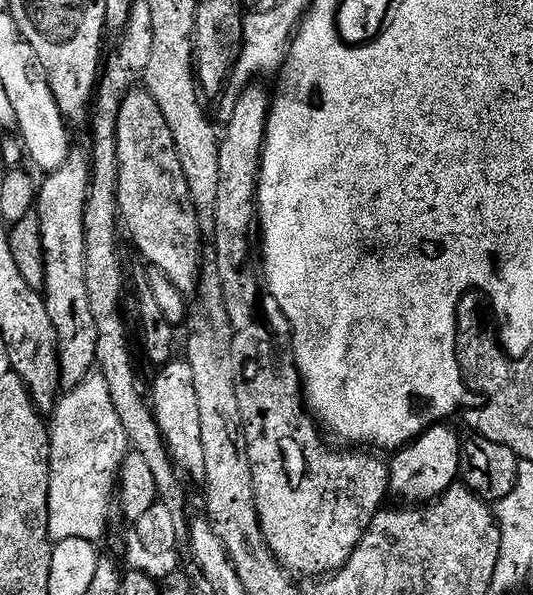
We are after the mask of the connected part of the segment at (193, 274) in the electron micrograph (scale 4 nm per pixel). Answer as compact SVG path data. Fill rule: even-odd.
M134 89L121 102L117 145L117 209L124 230L129 230L138 253L150 268L163 272L182 293L196 292L201 277L203 236L171 129L167 129L167 120L159 113L159 105L155 105L155 97L149 91Z

